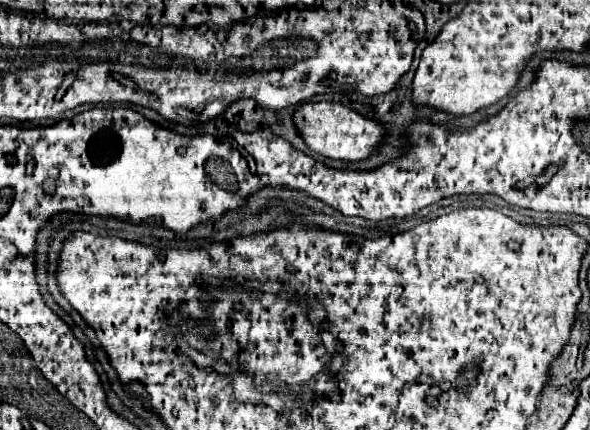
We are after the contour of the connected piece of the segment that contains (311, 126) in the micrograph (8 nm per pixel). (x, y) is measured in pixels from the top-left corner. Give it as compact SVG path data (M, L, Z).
M304 103L294 111L294 123L304 137L304 141L320 155L332 157L332 159L344 159L344 161L360 161L370 157L374 153L376 145L384 137L384 129L378 125L378 121L370 121L366 117L358 117L352 109L340 105L340 103Z

